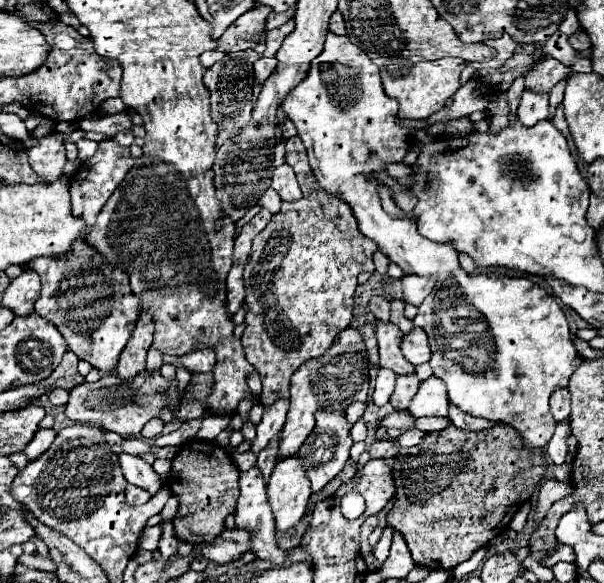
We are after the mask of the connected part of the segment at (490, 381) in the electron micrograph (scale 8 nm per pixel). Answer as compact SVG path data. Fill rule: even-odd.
M328 33L322 55L318 55L312 61L306 77L288 93L282 107L288 115L288 119L292 119L298 129L298 137L302 139L302 143L308 151L310 167L312 167L320 187L326 189L328 193L338 195L344 201L348 201L348 205L352 207L352 211L358 219L360 231L368 239L372 239L380 247L380 251L390 257L392 263L400 265L406 273L430 275L430 277L438 279L436 287L432 291L434 297L424 299L424 303L418 307L414 325L422 327L428 335L428 343L432 349L430 367L432 367L434 375L446 383L450 401L470 415L478 415L478 417L484 417L494 423L502 421L502 423L512 425L516 431L520 431L522 445L526 449L544 447L550 441L554 427L556 427L556 421L554 421L554 417L550 413L550 405L548 405L550 393L556 387L566 387L568 377L582 361L582 357L576 353L576 349L572 345L564 311L560 309L560 305L554 301L552 295L548 295L542 287L538 287L536 283L532 283L526 277L508 277L502 273L468 275L460 267L458 251L454 247L446 247L444 243L434 243L430 239L424 239L416 231L416 223L408 217L396 219L396 217L390 217L384 213L378 191L376 191L376 183L386 181L386 183L394 185L392 179L386 173L382 173L382 167L386 163L396 163L396 161L404 159L404 155L408 151L408 139L412 133L408 129L402 129L400 125L396 125L398 101L384 93L378 67L368 59L368 55L364 55L364 51L360 51L356 45L352 45L352 41L346 35ZM322 63L344 65L344 67L358 71L356 83L354 83L356 99L346 101L346 107L342 107L336 101L336 97L328 91L328 87L322 79L322 73L320 73ZM452 337L456 337L456 363L450 363L452 361L450 353L446 355L446 351L450 349Z

